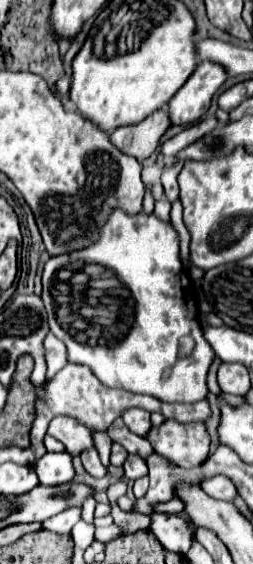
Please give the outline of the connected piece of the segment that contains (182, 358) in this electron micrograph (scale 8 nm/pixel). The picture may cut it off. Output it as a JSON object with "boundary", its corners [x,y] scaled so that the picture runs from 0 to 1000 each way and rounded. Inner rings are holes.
{"boundary":[[[447,376],[447,383],[431,383],[423,397],[407,401],[407,411],[399,411],[399,426],[375,429],[360,440],[336,440],[336,443],[312,443],[312,447],[281,447],[265,454],[217,454],[202,461],[186,461],[178,468],[178,479],[170,479],[170,535],[186,539],[186,564],[194,564],[194,578],[202,578],[202,589],[249,603],[265,610],[265,628],[273,628],[273,642],[296,642],[296,645],[336,645],[360,652],[360,660],[423,684],[439,688],[486,688],[486,691],[510,691],[510,695],[542,695],[542,699],[581,699],[581,702],[613,702],[660,716],[771,716],[787,709],[810,709],[818,699],[826,699],[826,688],[818,688],[818,663],[826,663],[826,652],[850,638],[850,624],[842,617],[818,610],[818,603],[802,599],[802,582],[779,567],[779,560],[763,557],[755,560],[755,539],[747,535],[771,535],[771,521],[763,521],[763,507],[747,500],[747,489],[739,482],[723,479],[715,472],[715,461],[708,461],[708,415],[692,411],[692,404],[676,397],[652,397],[636,394],[621,383],[605,379],[534,379],[534,383],[510,383],[494,376]],[[296,482],[336,482],[352,489],[352,496],[320,500],[320,504],[289,504],[289,496],[273,493],[273,486],[296,486]]]}

